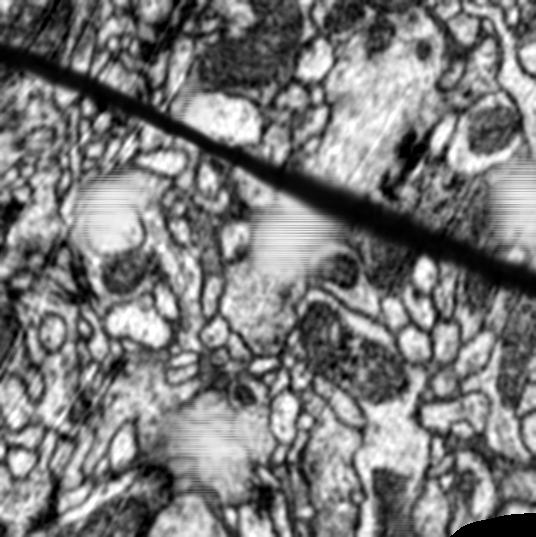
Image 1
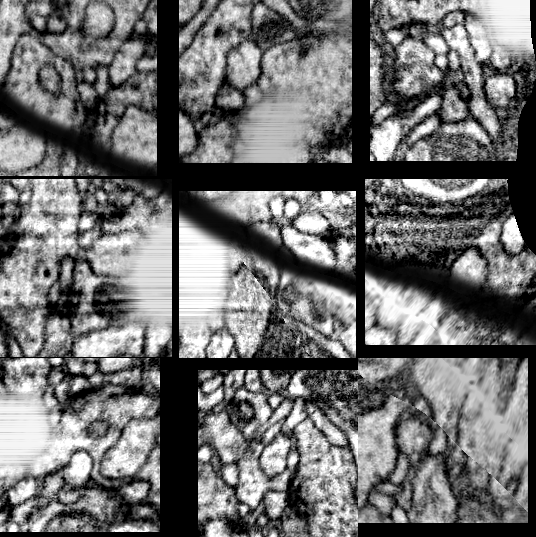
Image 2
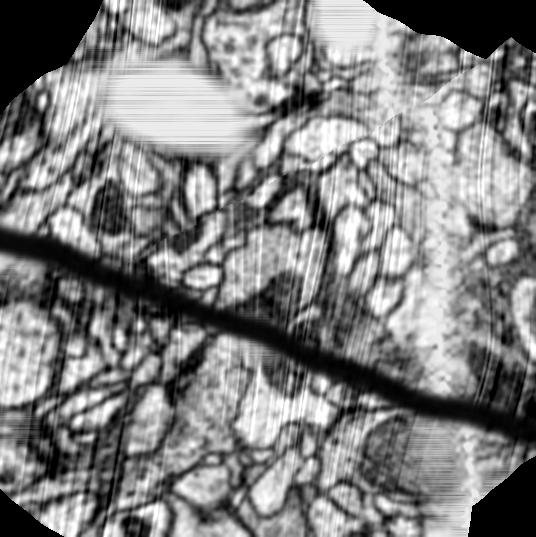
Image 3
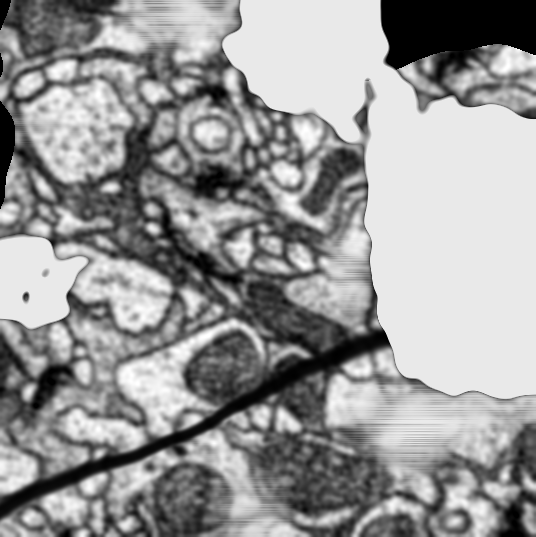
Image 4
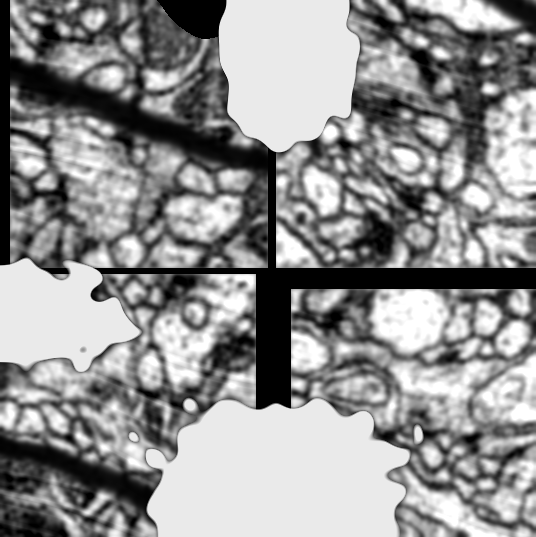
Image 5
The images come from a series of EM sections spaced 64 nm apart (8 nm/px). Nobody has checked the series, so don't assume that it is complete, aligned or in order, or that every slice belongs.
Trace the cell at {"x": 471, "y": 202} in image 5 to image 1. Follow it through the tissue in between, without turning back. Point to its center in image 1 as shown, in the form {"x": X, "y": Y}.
{"x": 123, "y": 448}

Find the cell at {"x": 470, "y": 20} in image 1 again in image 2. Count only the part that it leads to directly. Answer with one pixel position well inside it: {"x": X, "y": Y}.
{"x": 416, "y": 72}

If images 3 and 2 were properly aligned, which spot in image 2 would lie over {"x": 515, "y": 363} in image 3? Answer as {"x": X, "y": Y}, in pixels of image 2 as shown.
{"x": 443, "y": 216}

